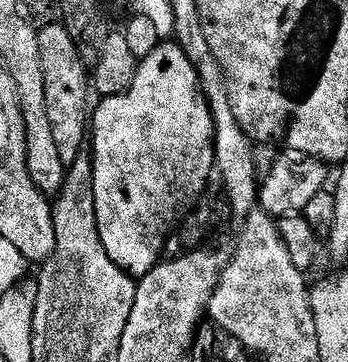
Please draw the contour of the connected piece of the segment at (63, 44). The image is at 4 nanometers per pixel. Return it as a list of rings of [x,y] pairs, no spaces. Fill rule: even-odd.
[[[55,20],[46,26],[37,27],[37,31],[40,72],[44,76],[44,100],[48,100],[48,121],[60,160],[68,168],[76,160],[76,156],[83,153],[84,143],[88,138],[88,67],[61,21]]]

